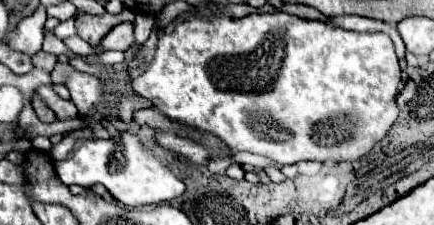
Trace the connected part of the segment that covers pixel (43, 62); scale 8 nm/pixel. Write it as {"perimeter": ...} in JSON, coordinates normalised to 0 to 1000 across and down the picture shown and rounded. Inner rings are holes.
{"perimeter":[[[88,231],[74,249],[74,284],[78,284],[78,302],[92,302],[101,320],[120,320],[129,293],[129,249],[120,249],[111,231]]]}

